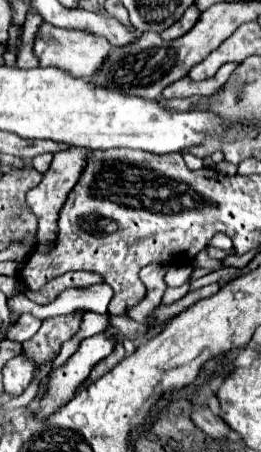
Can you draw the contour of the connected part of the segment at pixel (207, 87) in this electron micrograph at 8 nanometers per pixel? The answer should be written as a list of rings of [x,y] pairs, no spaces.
[[[226,63],[224,64],[208,81],[192,81],[188,77],[168,85],[164,91],[162,91],[162,97],[164,99],[174,99],[174,97],[192,97],[192,95],[212,95],[216,93],[220,87],[226,83],[234,69],[238,67],[238,63]]]

